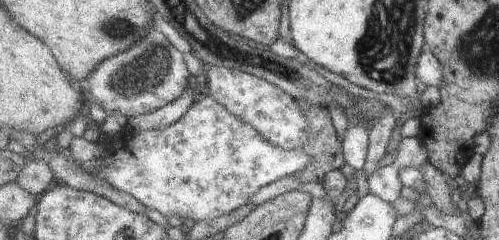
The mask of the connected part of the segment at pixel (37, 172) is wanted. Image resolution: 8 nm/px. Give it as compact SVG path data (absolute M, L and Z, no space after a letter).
M28 155L26 165L18 178L18 183L26 191L31 191L34 195L40 196L50 190L57 183L57 180L44 159Z

